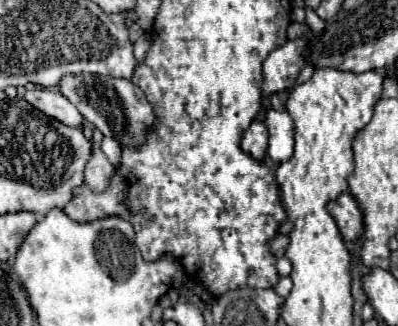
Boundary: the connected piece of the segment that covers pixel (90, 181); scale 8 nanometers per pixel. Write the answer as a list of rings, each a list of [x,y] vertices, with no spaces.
[[[96,128],[93,132],[93,159],[85,167],[85,183],[93,193],[103,193],[109,187],[109,179],[115,175],[115,167],[107,161],[101,150],[103,134]]]

